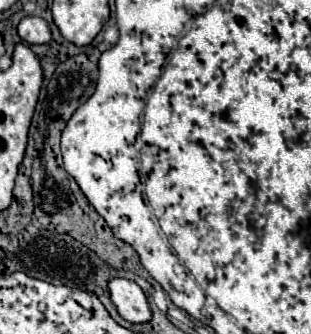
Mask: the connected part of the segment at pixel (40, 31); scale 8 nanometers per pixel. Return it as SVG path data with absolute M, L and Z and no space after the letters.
M26 16L18 24L18 36L26 44L46 44L46 42L50 42L50 28L48 28L46 20L42 20L38 16Z

